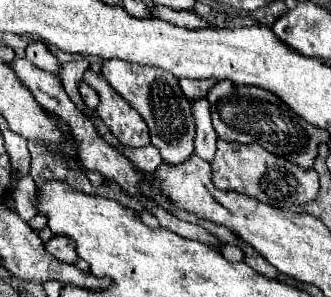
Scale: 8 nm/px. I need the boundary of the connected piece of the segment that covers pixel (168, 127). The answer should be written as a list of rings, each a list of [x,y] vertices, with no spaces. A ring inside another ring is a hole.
[[[110,59],[102,65],[102,77],[142,115],[150,129],[152,145],[160,151],[164,163],[176,165],[186,161],[194,153],[194,117],[190,101],[186,101],[178,79],[164,69],[158,67],[146,67],[146,65],[134,65],[118,59]]]

